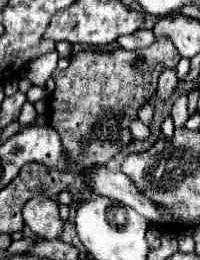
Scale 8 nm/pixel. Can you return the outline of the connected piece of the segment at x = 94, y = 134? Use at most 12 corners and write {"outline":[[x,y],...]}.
{"outline":[[80,51],[54,71],[50,125],[70,161],[106,165],[180,55]]}

